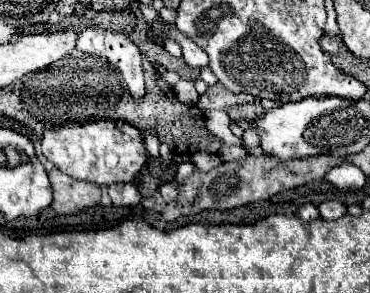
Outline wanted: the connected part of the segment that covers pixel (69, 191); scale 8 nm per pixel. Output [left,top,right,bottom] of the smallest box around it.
[49,168,101,214]

